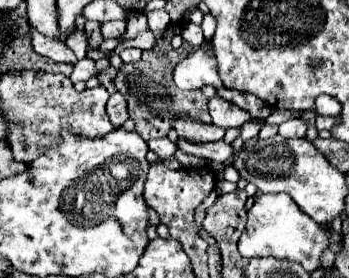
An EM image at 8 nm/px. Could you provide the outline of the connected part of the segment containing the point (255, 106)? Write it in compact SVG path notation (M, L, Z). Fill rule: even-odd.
M220 89L218 95L220 95L222 99L226 99L226 101L232 101L232 103L238 105L240 109L248 111L248 113L250 113L252 117L256 117L256 119L266 119L266 117L270 115L268 109L264 107L264 103L262 103L258 97L250 95L250 93L240 93L240 91L234 91L234 89Z

